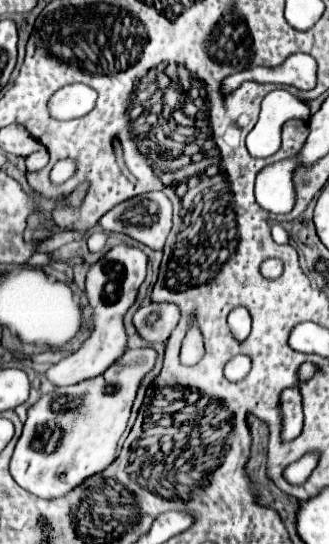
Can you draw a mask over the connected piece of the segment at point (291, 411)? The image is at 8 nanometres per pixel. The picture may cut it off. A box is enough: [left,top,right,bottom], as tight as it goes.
[280,386,304,439]

